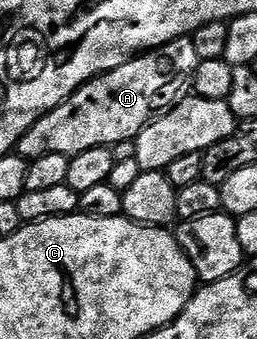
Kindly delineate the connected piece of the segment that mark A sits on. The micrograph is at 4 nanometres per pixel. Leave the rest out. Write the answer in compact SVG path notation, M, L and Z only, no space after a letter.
M182 36L127 60L124 66L80 86L64 103L40 117L20 138L17 155L29 161L44 158L44 154L72 157L84 154L84 150L110 148L125 140L137 140L140 130L155 116L169 112L191 95L198 62L196 46L190 36Z

